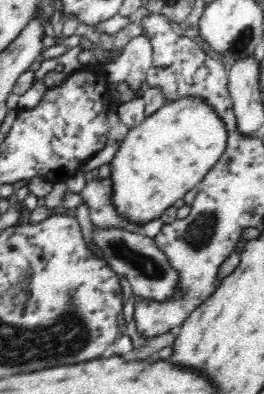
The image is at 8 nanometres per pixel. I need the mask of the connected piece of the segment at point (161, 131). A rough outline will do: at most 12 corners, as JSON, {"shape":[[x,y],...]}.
{"shape":[[203,99],[165,103],[109,161],[111,206],[158,219],[226,147]]}

